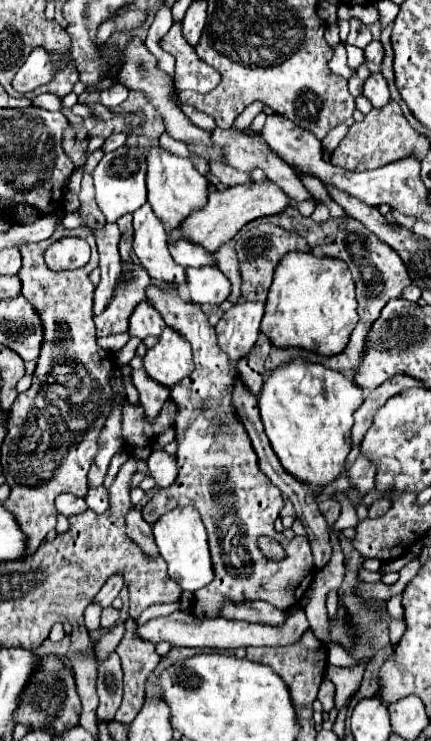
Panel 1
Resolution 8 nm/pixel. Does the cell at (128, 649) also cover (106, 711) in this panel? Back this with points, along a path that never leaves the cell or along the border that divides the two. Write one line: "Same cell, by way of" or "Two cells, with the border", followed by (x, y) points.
Two cells, with the border (115, 719), (115, 714), (117, 713), (117, 710), (119, 710), (119, 708), (121, 707), (124, 692), (122, 664), (116, 652)

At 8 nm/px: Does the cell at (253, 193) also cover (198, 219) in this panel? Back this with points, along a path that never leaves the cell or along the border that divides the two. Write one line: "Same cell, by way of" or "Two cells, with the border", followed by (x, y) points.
Same cell, by way of (225, 211)

